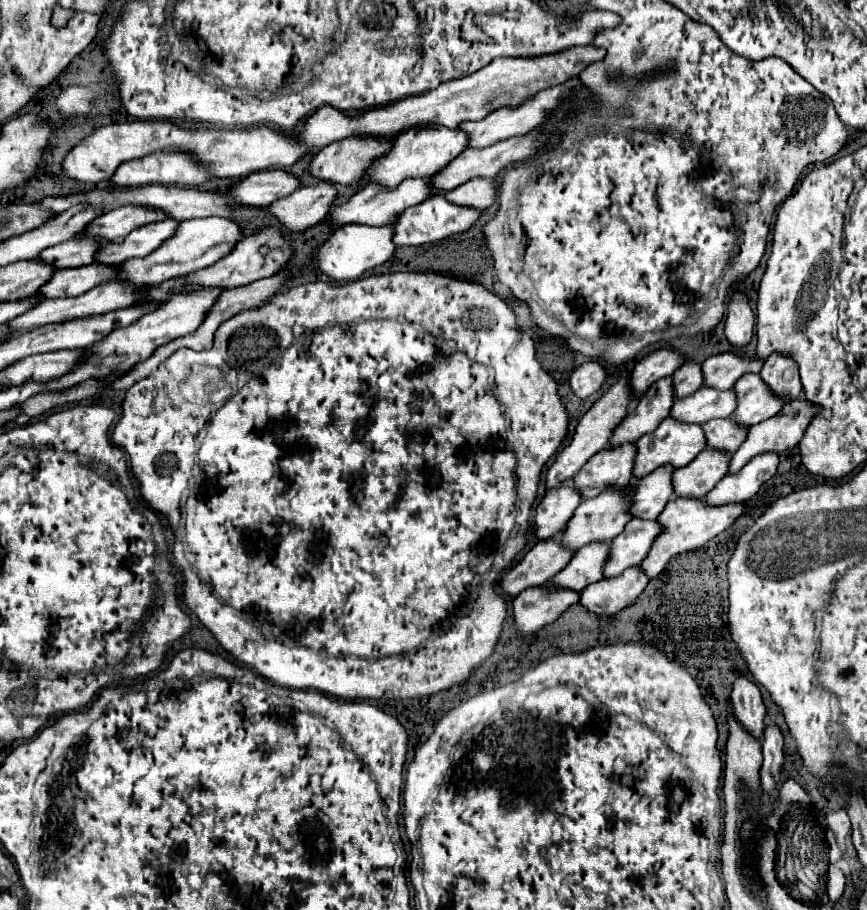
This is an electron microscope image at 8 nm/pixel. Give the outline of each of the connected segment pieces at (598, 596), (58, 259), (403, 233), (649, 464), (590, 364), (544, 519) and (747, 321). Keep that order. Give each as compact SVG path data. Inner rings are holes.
M631 567L623 575L613 579L601 579L589 587L585 587L579 595L579 603L597 615L615 615L625 607L633 605L637 597L647 587L649 579L637 569Z
M75 237L41 251L37 259L45 265L51 265L53 269L69 269L69 267L81 267L93 263L95 251L97 251L95 241Z
M443 195L431 197L431 199L425 199L425 203L419 203L415 207L409 207L401 215L397 215L395 223L391 223L391 227L393 227L393 243L397 247L433 243L433 241L445 239L449 235L467 231L477 219L479 219L479 211L475 211L475 209L467 209L467 207L453 205L453 203L445 201Z
M667 417L661 421L657 431L643 435L635 443L635 447L637 447L637 455L635 455L635 465L633 465L633 477L645 477L663 465L671 465L673 469L679 469L679 467L685 467L687 463L691 463L697 457L697 453L701 453L705 449L705 435L699 425L687 425L687 423Z
M585 361L579 369L573 371L569 385L579 399L587 399L595 391L599 391L603 381L605 381L605 369L595 361Z
M565 481L553 491L547 491L543 501L535 509L533 517L533 531L539 541L555 537L573 517L573 511L581 503L581 495L573 487L573 481Z
M735 293L729 303L727 319L725 319L725 337L733 347L745 347L753 337L755 315L747 303L747 297Z

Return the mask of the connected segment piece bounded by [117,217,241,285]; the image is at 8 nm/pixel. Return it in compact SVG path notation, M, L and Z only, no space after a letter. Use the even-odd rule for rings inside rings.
M205 217L205 219L191 219L179 223L173 237L169 237L157 251L143 259L129 259L121 263L121 271L117 273L117 281L129 283L145 283L145 285L159 285L161 281L183 277L187 273L199 271L203 267L213 265L221 257L225 257L235 243L241 239L241 229L225 217Z

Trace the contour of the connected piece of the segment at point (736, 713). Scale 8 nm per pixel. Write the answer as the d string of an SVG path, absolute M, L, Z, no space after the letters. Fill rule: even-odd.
M739 677L731 693L731 705L733 717L737 717L741 727L755 739L761 739L765 731L765 705L757 685L745 677Z

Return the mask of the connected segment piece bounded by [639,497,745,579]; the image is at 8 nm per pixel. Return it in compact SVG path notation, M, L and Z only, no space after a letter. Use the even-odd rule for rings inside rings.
M671 499L665 509L661 511L657 523L661 525L661 535L657 535L649 555L643 559L643 563L639 565L639 569L649 577L657 577L665 565L669 563L671 557L685 553L685 551L695 551L699 547L703 547L707 541L711 541L715 535L723 533L727 527L733 525L733 521L743 513L745 505L743 503L731 503L731 505L721 505L721 507L709 507L705 505L703 499Z

